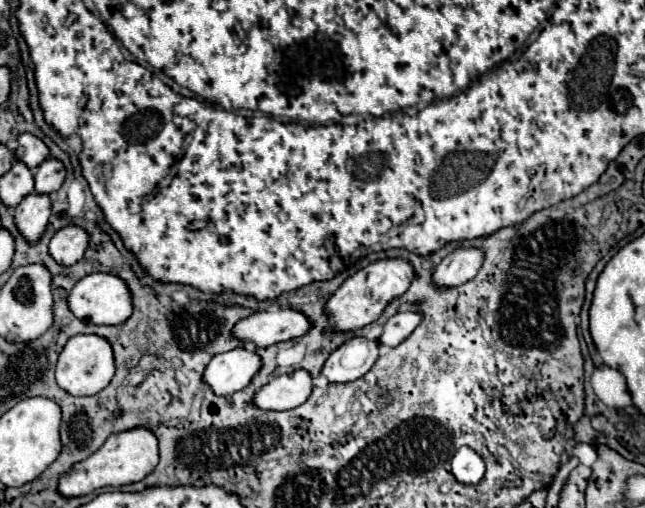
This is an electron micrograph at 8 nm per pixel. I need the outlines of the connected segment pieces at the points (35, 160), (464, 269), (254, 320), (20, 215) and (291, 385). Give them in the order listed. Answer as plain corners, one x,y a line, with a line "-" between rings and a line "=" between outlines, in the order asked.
21,134
17,138
17,144
19,146
15,148
15,158
31,170
35,170
49,156
49,148
33,134
=
457,248
433,270
431,282
439,288
455,288
475,278
481,268
483,252
479,248
=
277,308
277,310
253,312
251,316
239,320
231,330
231,336
261,348
303,336
307,330
309,330
309,320
301,312
291,308
=
33,192
33,194
25,196
23,202
15,208
13,220
15,220
17,230
23,234
25,242
35,244
41,238
49,216
51,216
49,196
=
295,370
293,374
283,374
271,378
253,396
253,406
261,410
293,410
301,406
313,390
313,380
309,372

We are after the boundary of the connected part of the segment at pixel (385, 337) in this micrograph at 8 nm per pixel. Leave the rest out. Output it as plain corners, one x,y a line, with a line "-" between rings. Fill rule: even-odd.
401,312
401,314
395,314
393,318
389,318
385,324
383,324
383,332
381,336
377,338
379,340
379,346
397,346
401,344
421,322
421,314
419,312

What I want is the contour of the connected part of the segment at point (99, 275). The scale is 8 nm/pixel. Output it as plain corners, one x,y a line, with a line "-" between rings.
95,272
95,274
81,278
73,286
73,290
67,298
67,306
71,306
71,312
75,314
75,318
89,322
89,324
95,324
95,326
123,324
133,312
131,294
129,294
127,284
121,278
117,278
113,274
103,274
103,272

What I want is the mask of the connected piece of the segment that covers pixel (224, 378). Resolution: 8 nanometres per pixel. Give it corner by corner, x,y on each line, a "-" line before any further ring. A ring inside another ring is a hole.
235,348
213,356
203,372
203,382
211,386
215,396
229,396
243,390
255,372
261,368
261,358
251,348

